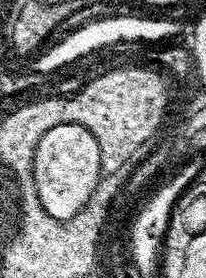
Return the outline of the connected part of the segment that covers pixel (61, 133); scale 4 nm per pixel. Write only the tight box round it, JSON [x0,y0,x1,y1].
[31,125,103,219]

